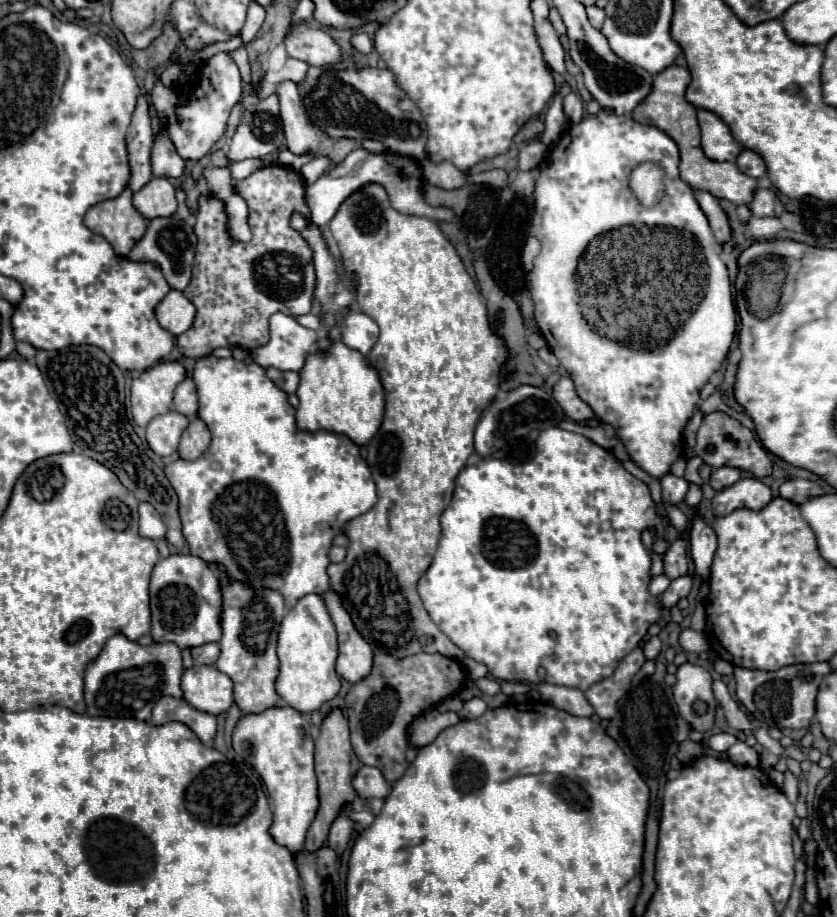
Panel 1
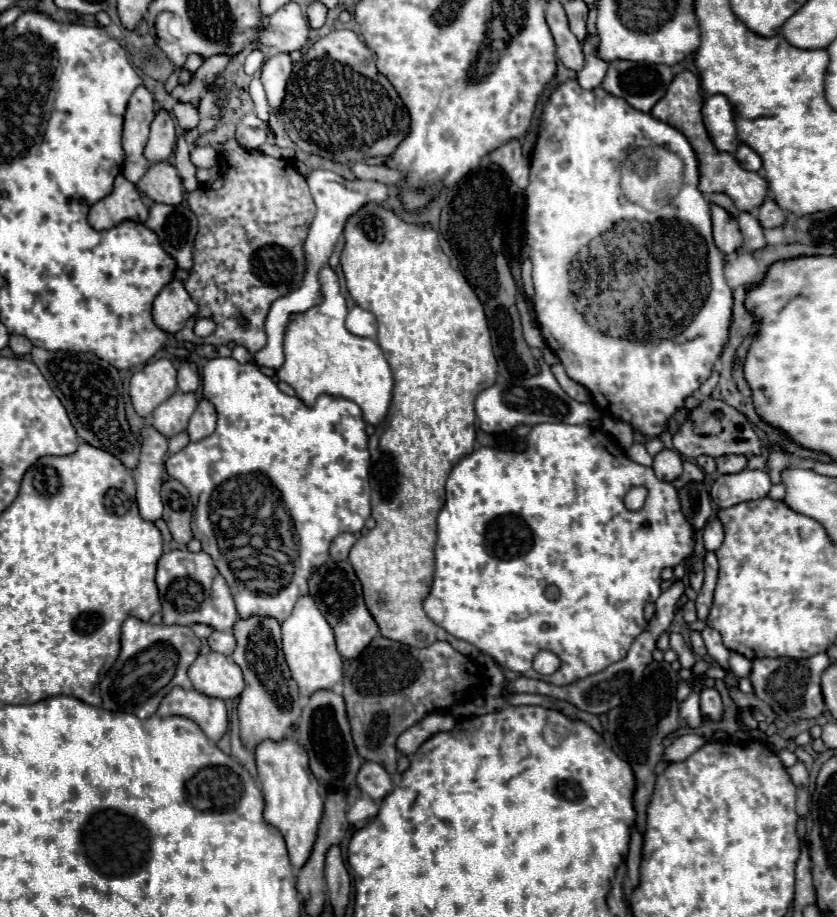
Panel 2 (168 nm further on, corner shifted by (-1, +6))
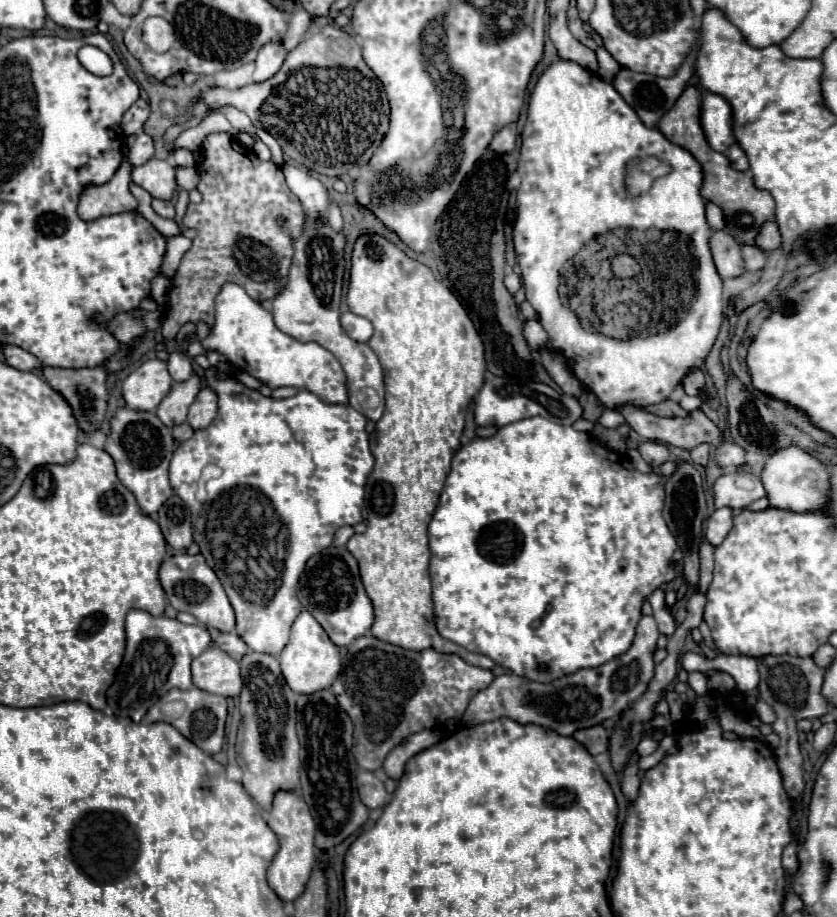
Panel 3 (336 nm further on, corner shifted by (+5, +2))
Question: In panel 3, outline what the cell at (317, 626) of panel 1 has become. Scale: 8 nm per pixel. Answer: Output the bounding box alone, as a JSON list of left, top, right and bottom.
[280,609,340,693]

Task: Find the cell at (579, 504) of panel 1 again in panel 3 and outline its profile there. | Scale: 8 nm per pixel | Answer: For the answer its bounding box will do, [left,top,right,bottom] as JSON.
[428,417,676,681]

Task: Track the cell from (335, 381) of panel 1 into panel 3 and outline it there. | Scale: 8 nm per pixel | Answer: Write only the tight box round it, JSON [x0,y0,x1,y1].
[272,221,384,421]

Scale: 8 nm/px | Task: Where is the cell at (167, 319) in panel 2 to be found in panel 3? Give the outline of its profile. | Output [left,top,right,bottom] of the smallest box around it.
[152,275,170,311]

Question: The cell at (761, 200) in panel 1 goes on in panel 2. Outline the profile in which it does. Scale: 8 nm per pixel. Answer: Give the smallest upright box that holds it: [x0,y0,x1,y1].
[756,199,786,229]

